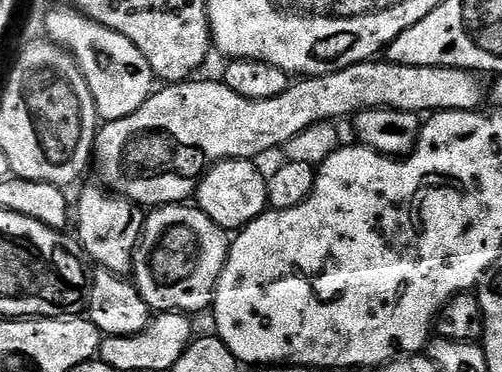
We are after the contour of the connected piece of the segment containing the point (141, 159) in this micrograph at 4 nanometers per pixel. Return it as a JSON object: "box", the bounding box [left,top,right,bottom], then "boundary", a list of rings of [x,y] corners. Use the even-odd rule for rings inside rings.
{"box":[94,60,485,208],"boundary":[[[372,60],[370,62],[358,62],[344,70],[337,72],[329,72],[322,74],[316,78],[300,77],[298,80],[292,81],[285,92],[281,92],[281,96],[273,96],[273,100],[249,100],[245,96],[237,96],[237,92],[233,92],[233,88],[229,88],[222,80],[215,82],[195,82],[199,80],[188,80],[186,82],[176,82],[174,84],[164,85],[162,88],[156,89],[151,97],[145,100],[145,104],[141,104],[141,108],[137,108],[137,112],[133,112],[129,116],[125,116],[121,120],[113,120],[106,123],[95,135],[95,153],[94,161],[99,162],[99,174],[102,185],[110,188],[114,193],[123,195],[130,202],[134,202],[137,206],[144,208],[158,208],[161,206],[178,206],[186,203],[188,200],[196,197],[199,188],[199,179],[215,165],[216,162],[228,162],[231,158],[242,158],[244,160],[258,159],[258,154],[267,154],[271,149],[282,148],[289,140],[293,140],[293,136],[297,136],[301,132],[305,132],[305,128],[309,128],[318,122],[335,122],[339,118],[350,119],[352,116],[360,114],[362,110],[397,110],[404,116],[430,116],[432,114],[441,114],[444,110],[452,110],[453,112],[465,112],[466,110],[475,112],[480,109],[479,106],[485,102],[485,86],[479,83],[480,75],[478,73],[462,70],[456,66],[405,66],[397,64],[390,60]]]}

